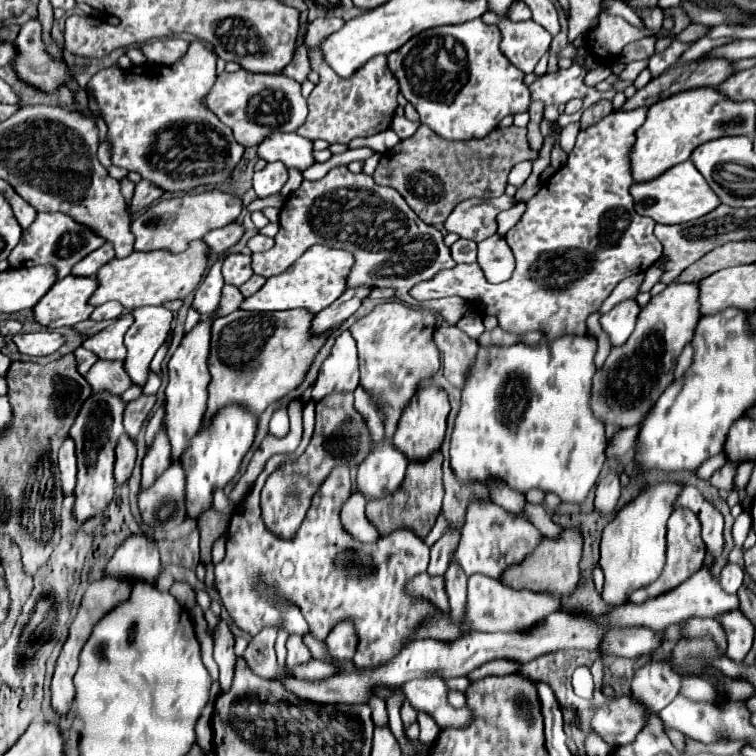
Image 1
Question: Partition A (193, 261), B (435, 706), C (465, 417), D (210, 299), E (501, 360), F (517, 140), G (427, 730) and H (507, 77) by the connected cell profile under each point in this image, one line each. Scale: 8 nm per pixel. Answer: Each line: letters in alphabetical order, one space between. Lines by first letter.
A
B
C E
D
F
G
H

